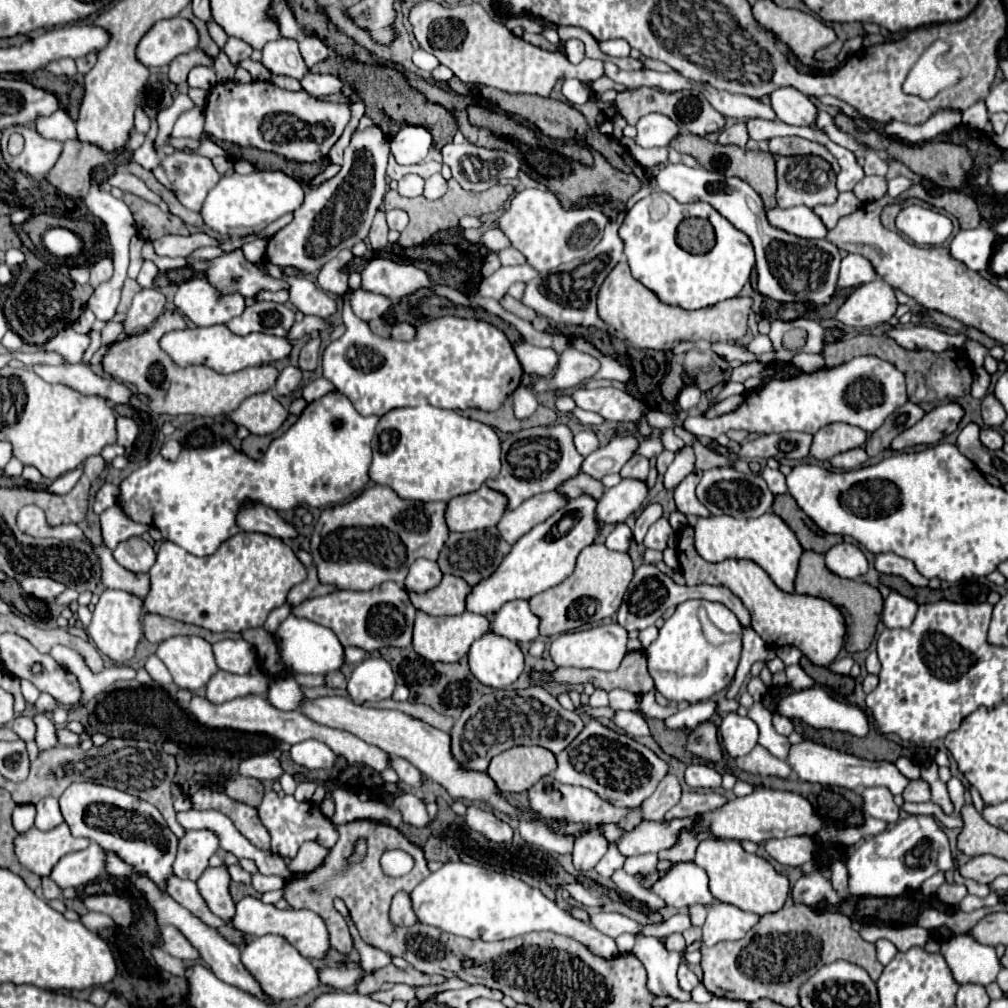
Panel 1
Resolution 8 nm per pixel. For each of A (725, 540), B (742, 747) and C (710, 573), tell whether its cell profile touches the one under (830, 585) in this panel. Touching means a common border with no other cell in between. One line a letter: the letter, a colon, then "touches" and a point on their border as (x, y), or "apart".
A: touches (796, 571)
B: apart
C: touches (832, 604)

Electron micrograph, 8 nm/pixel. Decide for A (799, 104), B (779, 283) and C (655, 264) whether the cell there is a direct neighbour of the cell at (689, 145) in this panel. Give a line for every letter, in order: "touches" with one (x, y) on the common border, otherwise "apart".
A: apart
B: touches (738, 178)
C: apart

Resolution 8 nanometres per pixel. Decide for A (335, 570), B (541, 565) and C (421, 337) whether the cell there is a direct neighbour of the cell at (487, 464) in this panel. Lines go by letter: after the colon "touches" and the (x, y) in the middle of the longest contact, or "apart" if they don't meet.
A: touches (405, 498)
B: apart
C: touches (416, 406)

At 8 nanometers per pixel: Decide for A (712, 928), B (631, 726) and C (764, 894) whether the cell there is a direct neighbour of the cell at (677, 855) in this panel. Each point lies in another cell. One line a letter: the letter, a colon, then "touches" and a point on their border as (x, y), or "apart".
A: apart
B: apart
C: touches (698, 843)

